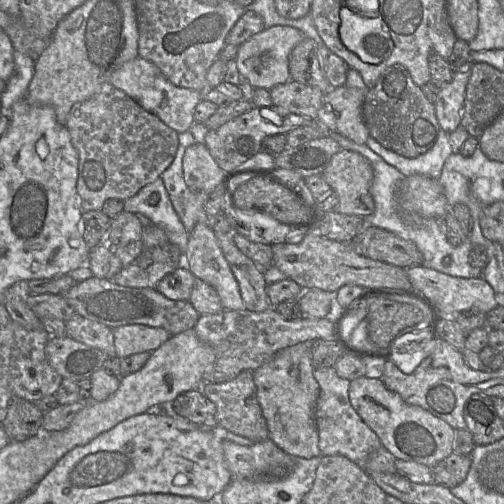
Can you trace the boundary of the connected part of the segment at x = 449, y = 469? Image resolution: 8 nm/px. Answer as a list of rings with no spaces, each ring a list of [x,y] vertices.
[[[451,453],[431,467],[436,483],[449,488],[461,484],[467,477],[471,467],[470,454]]]

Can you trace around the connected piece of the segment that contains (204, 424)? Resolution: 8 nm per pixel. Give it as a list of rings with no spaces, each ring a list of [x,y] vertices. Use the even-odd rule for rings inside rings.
[[[202,388],[180,394],[173,401],[173,408],[179,416],[202,428],[214,429],[218,425],[216,405],[203,394]]]

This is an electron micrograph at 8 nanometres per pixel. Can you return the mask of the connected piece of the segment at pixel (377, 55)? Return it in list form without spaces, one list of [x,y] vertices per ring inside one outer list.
[[[343,5],[340,19],[339,36],[342,43],[362,61],[379,63],[390,57],[394,43],[380,14],[368,18]]]

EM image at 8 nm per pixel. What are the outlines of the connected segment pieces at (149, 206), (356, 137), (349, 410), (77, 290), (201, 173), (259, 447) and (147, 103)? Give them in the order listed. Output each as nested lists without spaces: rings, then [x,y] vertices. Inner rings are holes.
[[[161,176],[123,202],[125,211],[141,213],[149,218],[153,225],[164,229],[169,241],[178,246],[185,256],[189,233],[173,207]]]
[[[346,85],[332,88],[323,95],[316,120],[357,144],[366,144],[370,134],[362,119],[365,95],[364,90]]]
[[[334,367],[317,368],[313,374],[320,387],[315,409],[315,421],[321,455],[342,455],[355,463],[364,462],[382,446],[382,443],[377,434],[352,407],[349,399],[350,381],[339,377]]]
[[[96,276],[76,283],[62,295],[76,313],[112,329],[128,324],[144,324],[164,328],[174,336],[183,331],[194,329],[200,317],[190,301],[171,300],[155,288],[121,286],[112,279]]]
[[[195,143],[186,149],[183,175],[186,185],[193,192],[210,195],[222,185],[228,173],[218,166],[204,143]]]
[[[267,439],[266,441],[262,441],[262,442],[256,442],[251,446],[243,446],[243,445],[236,444],[236,443],[228,441],[228,440],[223,440],[222,441],[222,448],[223,448],[225,462],[227,464],[229,471],[232,474],[233,479],[250,479],[250,480],[254,480],[254,481],[279,481],[279,480],[283,480],[283,479],[287,478],[293,472],[294,467],[295,467],[294,458],[299,458],[299,457],[292,457],[291,455],[289,455],[288,453],[286,453],[282,449],[280,449],[271,439]]]
[[[140,56],[115,70],[110,82],[178,133],[186,132],[195,124],[195,108],[205,95],[205,93],[172,84],[155,64]]]

